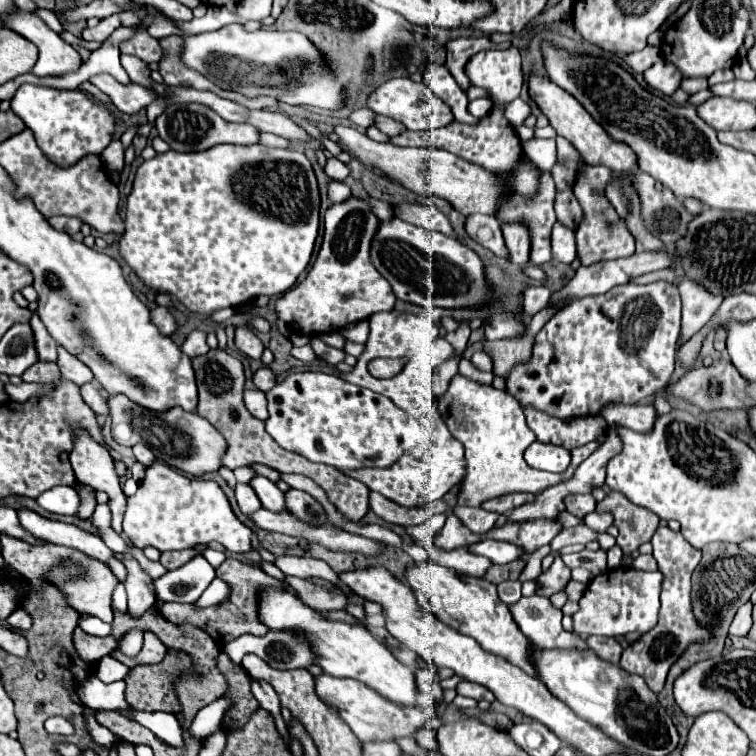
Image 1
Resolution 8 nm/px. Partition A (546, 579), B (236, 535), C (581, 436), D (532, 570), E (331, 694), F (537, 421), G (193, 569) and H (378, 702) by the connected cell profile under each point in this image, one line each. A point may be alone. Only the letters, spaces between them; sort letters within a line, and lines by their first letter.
A
B
C F
D
E H
G

